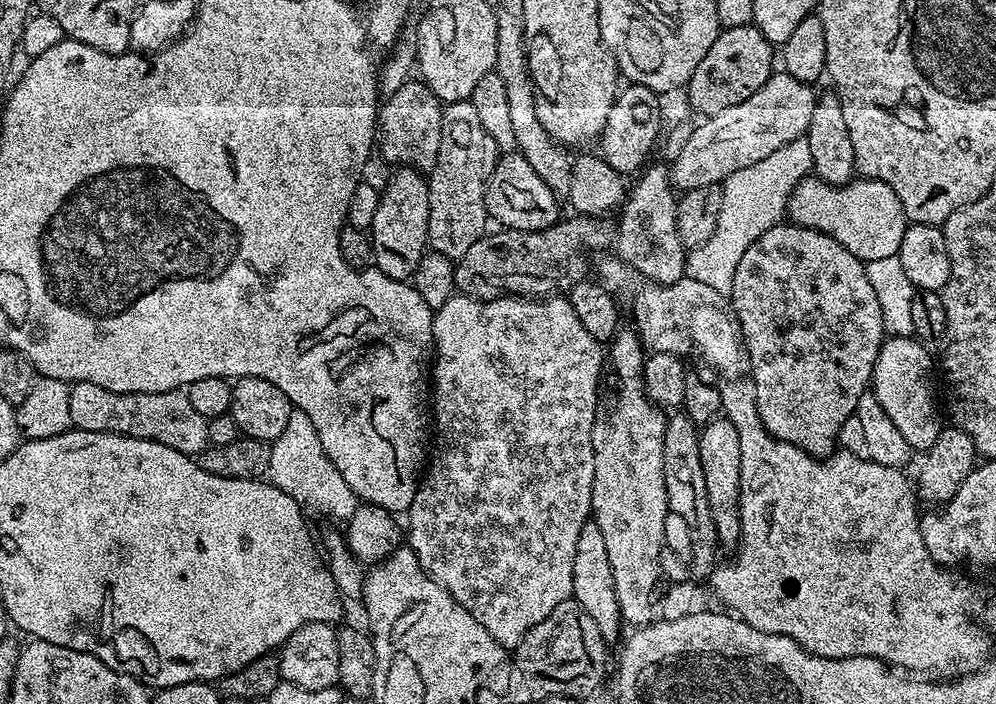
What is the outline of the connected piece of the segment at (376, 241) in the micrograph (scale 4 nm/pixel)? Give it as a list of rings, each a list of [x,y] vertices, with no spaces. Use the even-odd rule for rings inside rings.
[[[397,167],[396,172],[388,180],[388,185],[383,185],[380,194],[380,205],[374,213],[374,222],[370,229],[372,242],[372,259],[375,267],[382,274],[394,278],[398,282],[411,281],[418,270],[418,262],[422,262],[424,253],[429,251],[428,219],[430,218],[430,198],[428,197],[428,182],[423,171],[415,168]]]

